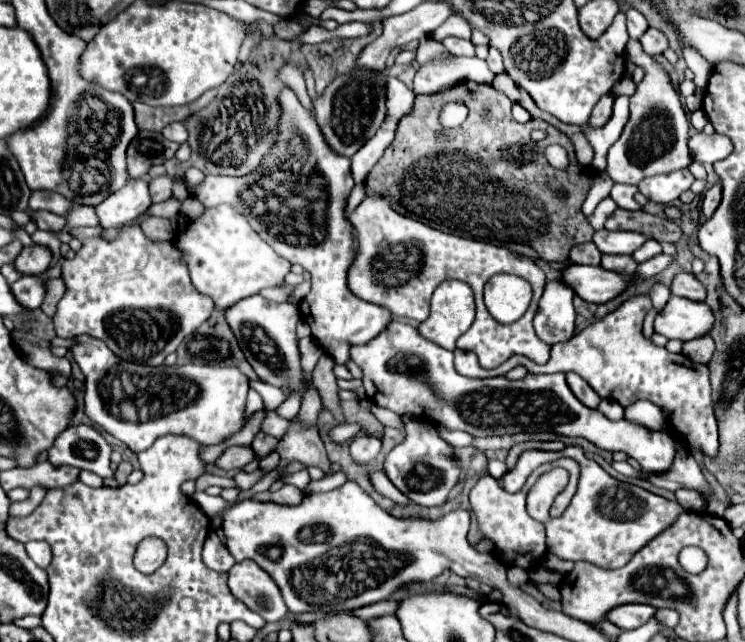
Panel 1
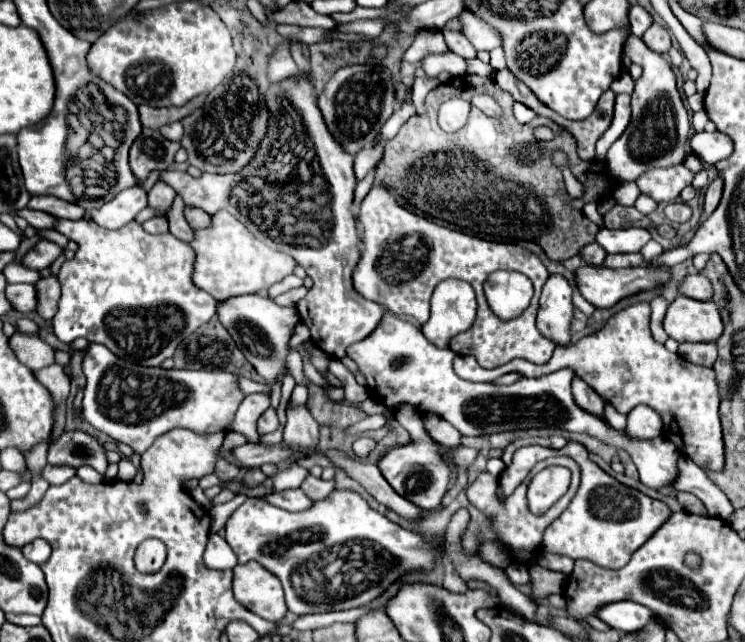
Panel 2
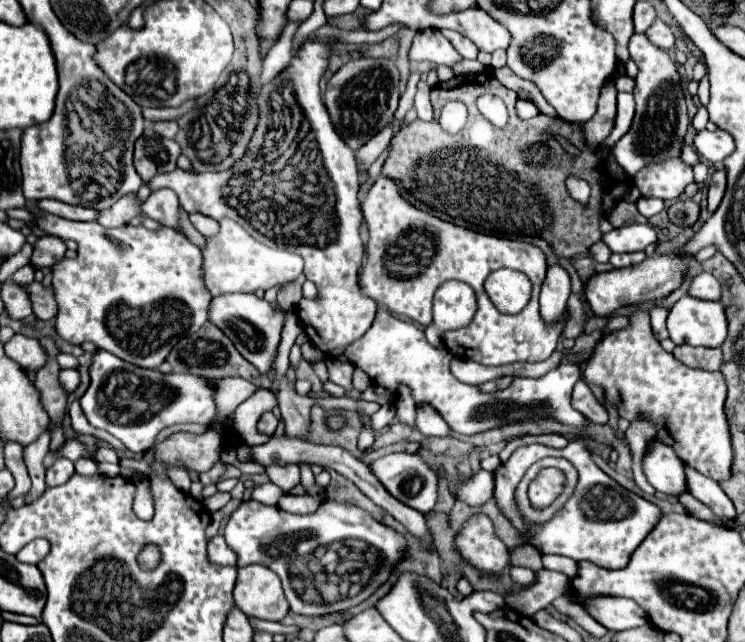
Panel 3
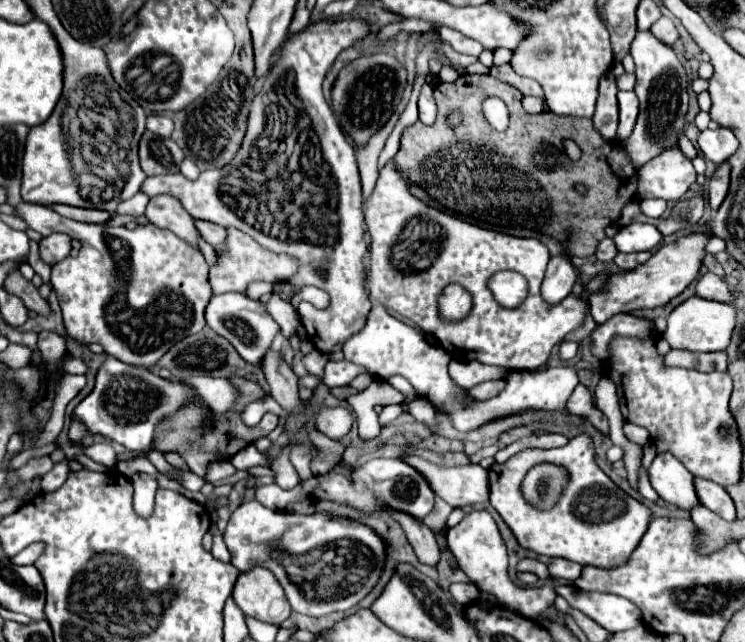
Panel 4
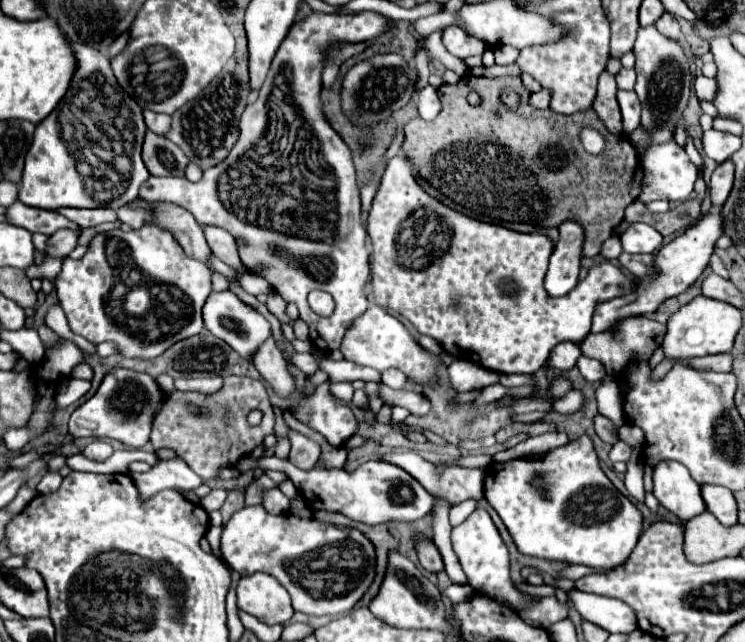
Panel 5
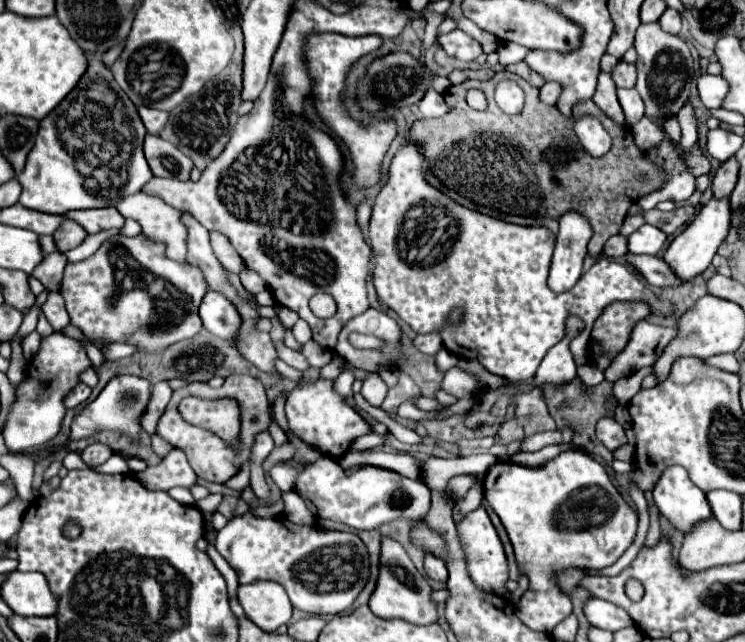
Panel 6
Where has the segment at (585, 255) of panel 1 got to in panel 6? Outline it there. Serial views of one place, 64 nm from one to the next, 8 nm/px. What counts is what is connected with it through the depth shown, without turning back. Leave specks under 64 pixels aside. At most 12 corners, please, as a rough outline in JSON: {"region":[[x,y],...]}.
{"region":[[616,234],[604,244],[604,256],[622,258],[626,236]]}

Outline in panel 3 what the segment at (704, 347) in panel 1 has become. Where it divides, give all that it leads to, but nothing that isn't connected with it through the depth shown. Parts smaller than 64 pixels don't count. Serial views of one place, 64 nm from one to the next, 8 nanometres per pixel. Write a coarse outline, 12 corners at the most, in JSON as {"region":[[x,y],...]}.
{"region":[[680,344],[672,354],[690,368],[718,370],[720,348]]}

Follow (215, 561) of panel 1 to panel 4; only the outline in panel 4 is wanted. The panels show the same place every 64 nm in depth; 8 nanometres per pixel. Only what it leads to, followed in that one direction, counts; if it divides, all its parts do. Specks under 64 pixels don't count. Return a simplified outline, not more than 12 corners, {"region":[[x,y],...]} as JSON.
{"region":[[214,528],[212,556],[230,562],[230,552],[218,528]]}

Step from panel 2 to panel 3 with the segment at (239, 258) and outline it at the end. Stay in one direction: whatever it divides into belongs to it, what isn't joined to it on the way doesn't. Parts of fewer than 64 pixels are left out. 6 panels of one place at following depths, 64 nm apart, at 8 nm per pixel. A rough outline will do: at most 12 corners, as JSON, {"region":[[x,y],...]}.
{"region":[[230,218],[202,248],[212,296],[296,280],[302,258]]}

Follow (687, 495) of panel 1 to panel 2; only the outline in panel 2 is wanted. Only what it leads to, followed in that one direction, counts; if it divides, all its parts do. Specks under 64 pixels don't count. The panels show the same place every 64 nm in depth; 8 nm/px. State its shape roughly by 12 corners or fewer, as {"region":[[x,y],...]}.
{"region":[[678,492],[678,502],[690,514],[706,516],[700,498]]}

